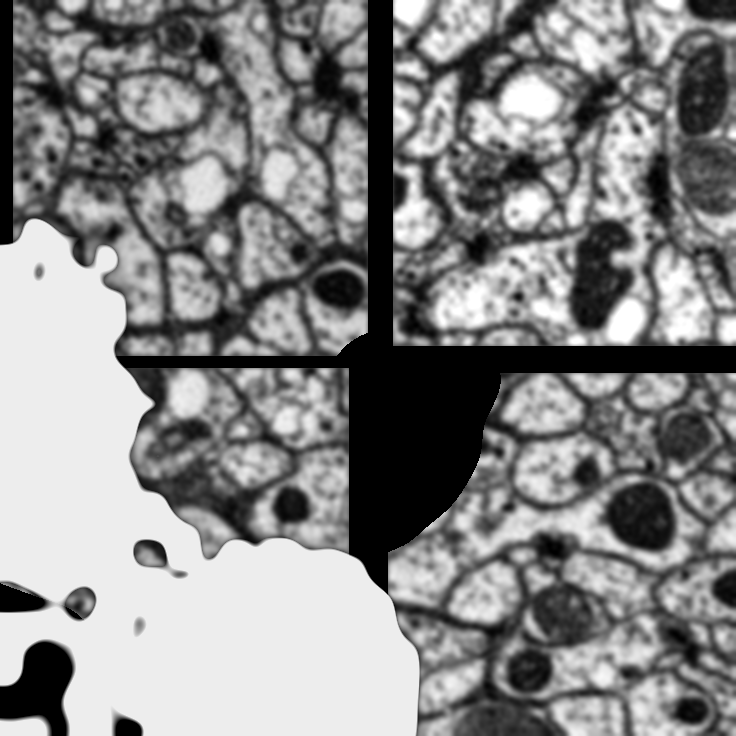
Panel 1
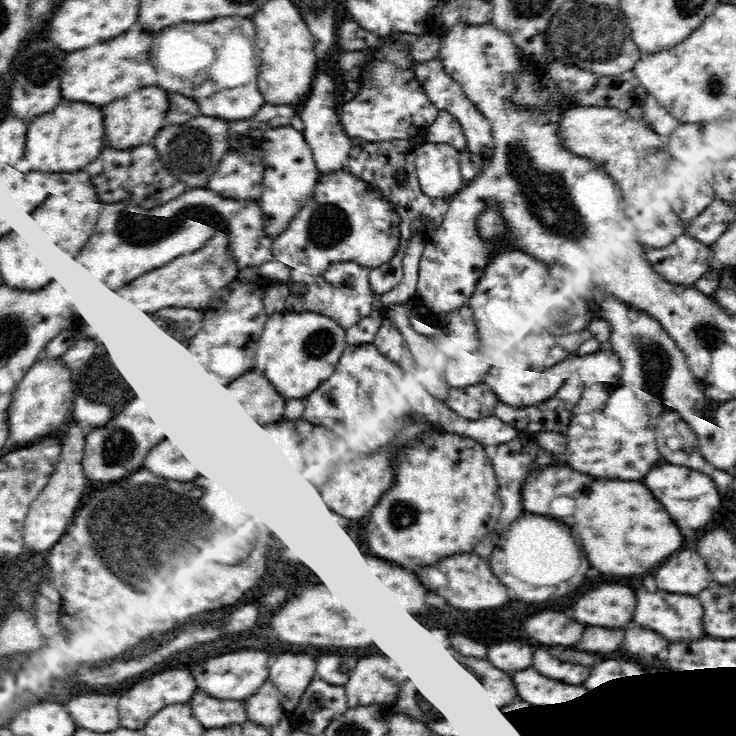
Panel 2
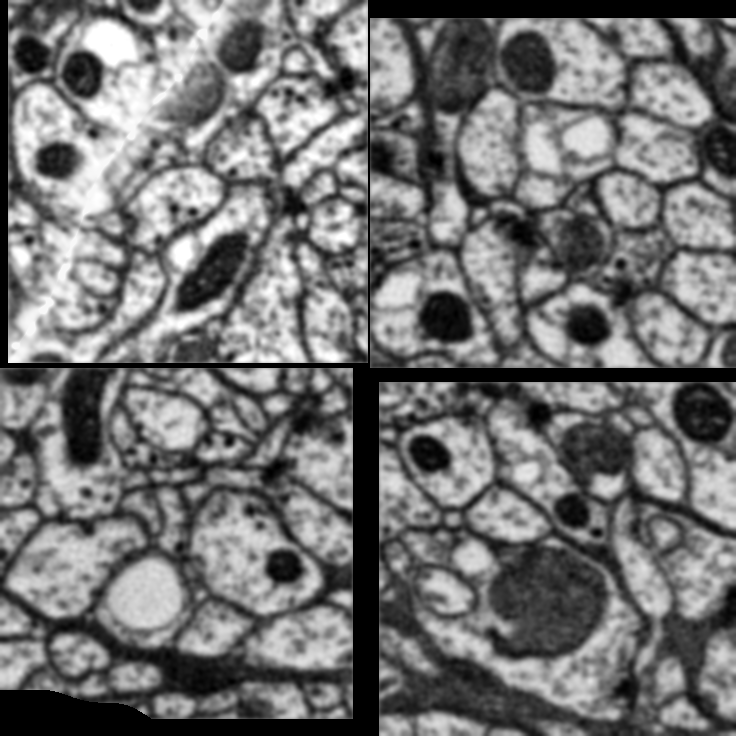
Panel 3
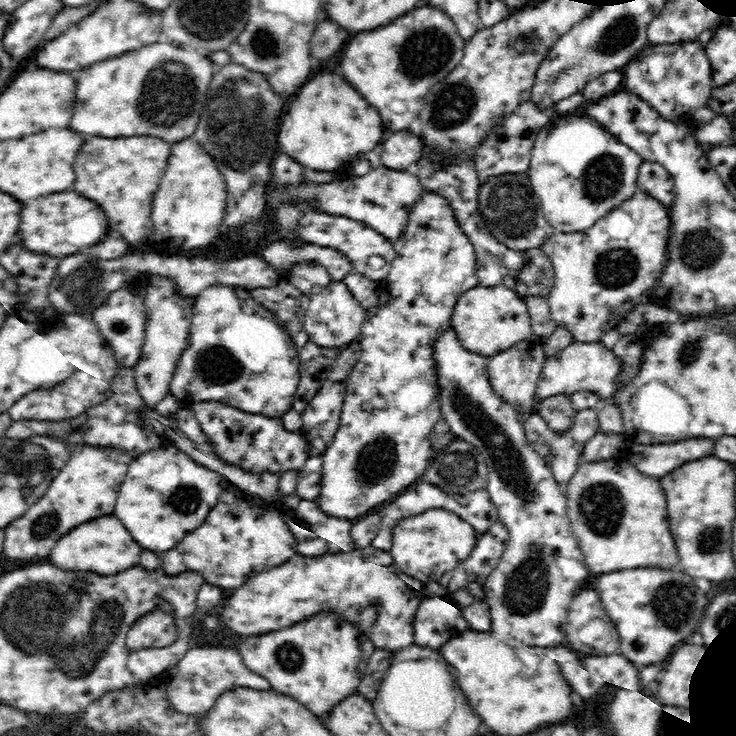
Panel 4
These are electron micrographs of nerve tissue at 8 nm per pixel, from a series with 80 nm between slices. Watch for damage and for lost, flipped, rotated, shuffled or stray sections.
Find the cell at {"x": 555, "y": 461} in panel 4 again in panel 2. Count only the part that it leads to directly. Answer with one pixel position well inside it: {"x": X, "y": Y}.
{"x": 683, "y": 263}

